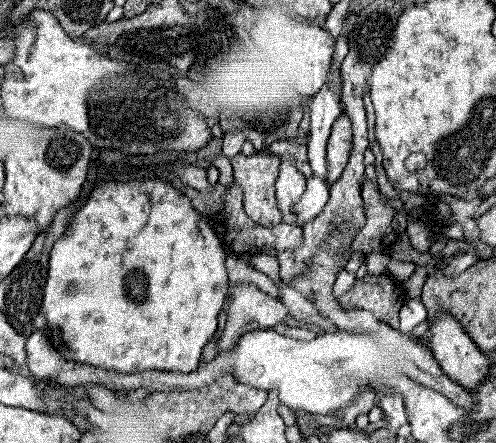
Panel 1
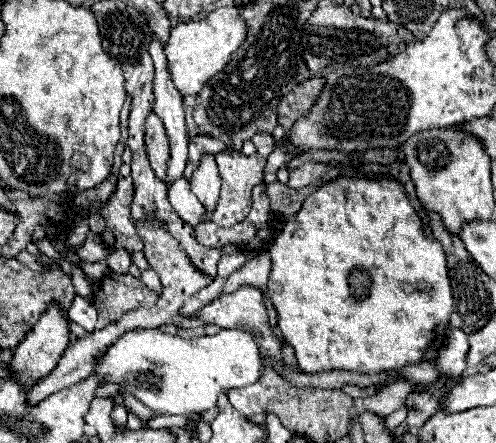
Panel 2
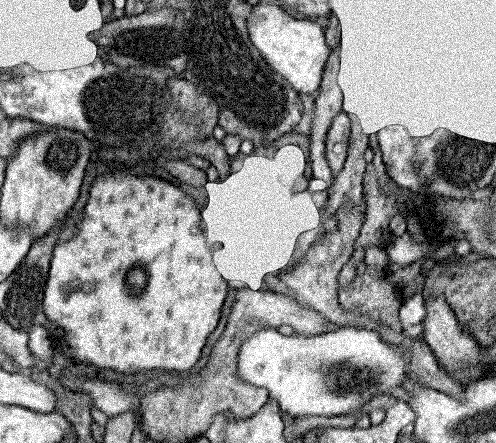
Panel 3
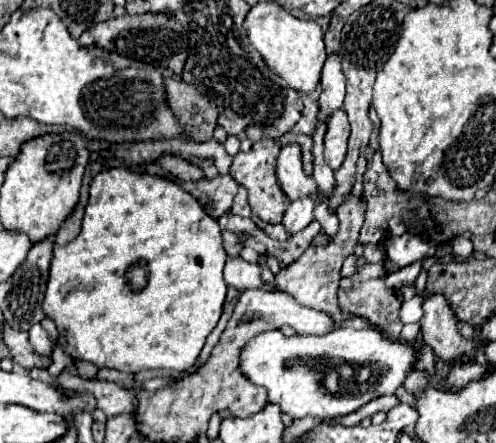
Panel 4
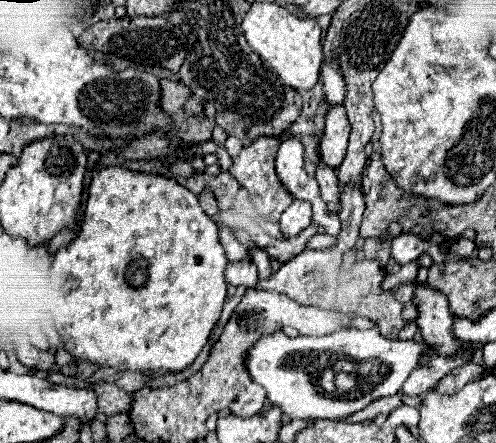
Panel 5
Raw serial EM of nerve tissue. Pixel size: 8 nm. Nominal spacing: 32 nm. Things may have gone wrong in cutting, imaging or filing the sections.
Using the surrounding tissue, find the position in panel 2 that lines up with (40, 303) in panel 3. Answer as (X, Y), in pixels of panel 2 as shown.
(455, 303)

